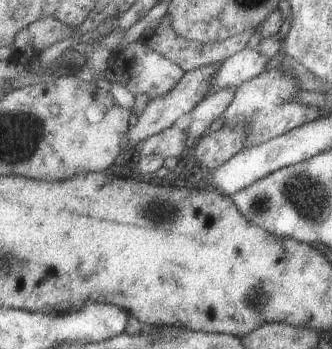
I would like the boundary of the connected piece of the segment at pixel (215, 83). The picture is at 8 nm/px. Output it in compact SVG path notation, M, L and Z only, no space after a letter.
M258 46L253 49L245 47L222 62L221 68L213 76L210 92L216 93L230 86L238 87L263 71L268 61L268 56Z

